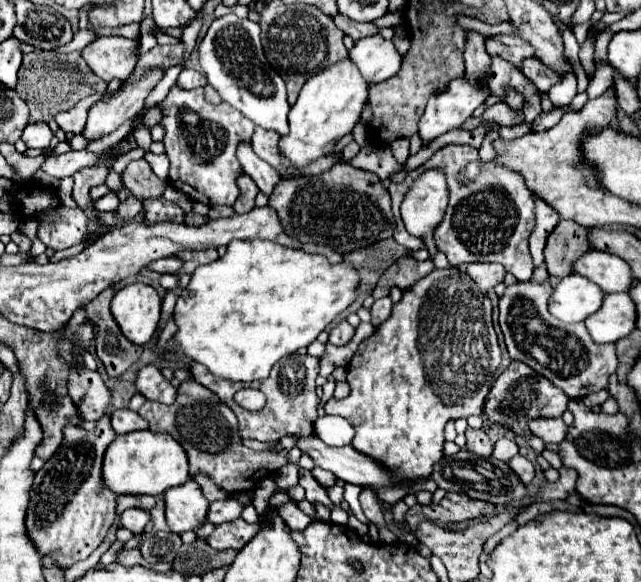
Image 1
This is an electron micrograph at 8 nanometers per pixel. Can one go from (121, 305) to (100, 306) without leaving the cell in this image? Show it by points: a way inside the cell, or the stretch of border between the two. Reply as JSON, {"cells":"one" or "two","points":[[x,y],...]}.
{"cells":"two","points":[[115,294],[111,301],[110,310],[116,324],[120,327],[122,334],[132,344],[142,347]]}

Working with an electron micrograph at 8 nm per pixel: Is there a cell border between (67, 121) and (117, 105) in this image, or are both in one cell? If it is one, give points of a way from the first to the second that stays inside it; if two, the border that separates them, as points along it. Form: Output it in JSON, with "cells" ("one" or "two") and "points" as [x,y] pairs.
{"cells":"two","points":[[82,133],[85,130],[87,124],[88,110],[90,110],[90,108],[96,102],[99,102],[101,99],[103,99]]}

